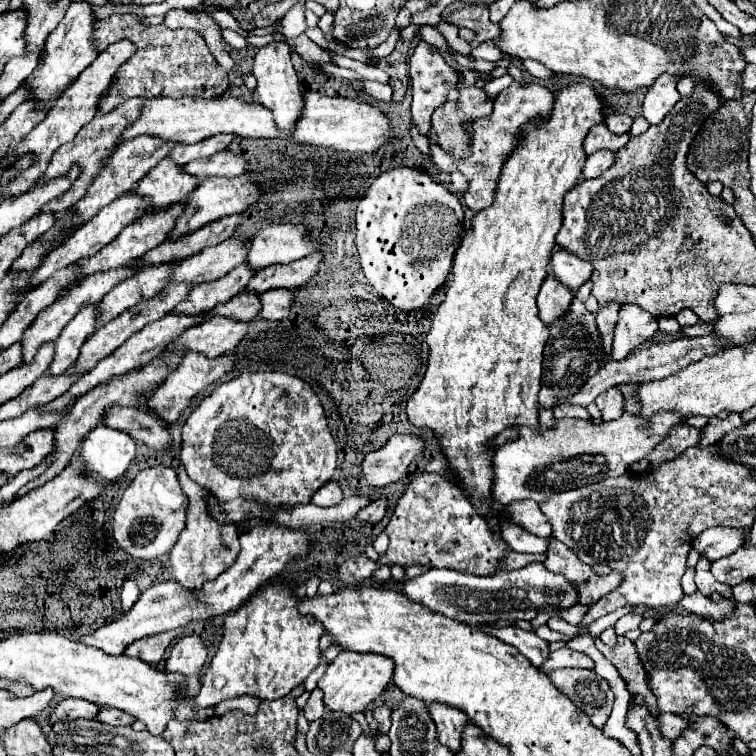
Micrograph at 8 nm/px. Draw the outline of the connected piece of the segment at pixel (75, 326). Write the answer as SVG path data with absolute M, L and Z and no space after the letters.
M86 306L74 320L68 322L68 326L62 330L62 334L56 340L56 356L50 364L50 374L62 374L66 372L78 358L80 346L90 338L90 334L96 332L94 326L94 306Z

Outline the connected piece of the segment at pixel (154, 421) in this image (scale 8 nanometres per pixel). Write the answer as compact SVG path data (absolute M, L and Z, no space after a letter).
M114 406L114 410L106 410L106 426L126 430L138 442L144 442L154 450L170 446L170 434L166 432L162 420L140 408Z

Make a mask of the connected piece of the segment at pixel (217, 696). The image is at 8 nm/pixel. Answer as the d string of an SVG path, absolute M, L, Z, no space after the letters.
M272 580L260 586L240 608L226 614L218 652L202 676L202 688L194 702L206 708L242 694L276 700L302 684L320 662L318 640L324 626L300 614L298 602L290 582Z

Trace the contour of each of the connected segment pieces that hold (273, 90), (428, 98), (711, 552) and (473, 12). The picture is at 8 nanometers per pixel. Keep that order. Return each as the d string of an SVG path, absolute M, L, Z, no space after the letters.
M270 42L270 44L262 46L262 48L258 48L258 52L254 56L252 74L256 76L256 82L258 82L256 100L272 110L278 128L292 130L294 122L302 114L302 92L298 88L298 76L294 72L292 60L290 60L288 42Z
M424 40L418 42L412 58L410 58L410 78L412 78L412 122L414 126L428 138L428 130L430 130L430 120L434 110L446 102L446 96L450 90L458 88L460 84L460 70L456 70L454 66L450 66L442 54L430 44L426 44Z
M708 528L696 536L692 542L692 548L700 554L710 558L710 562L728 556L736 552L742 546L742 534L740 530L730 530L730 528Z
M464 6L460 10L454 10L454 14L450 14L450 18L446 18L446 22L454 24L454 26L466 26L466 28L476 30L478 42L490 40L490 38L498 36L498 32L500 32L498 24L490 22L488 6Z

